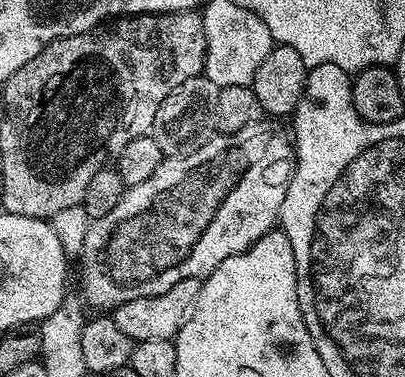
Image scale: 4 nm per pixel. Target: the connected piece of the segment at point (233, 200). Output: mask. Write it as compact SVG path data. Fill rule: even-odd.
M267 122L251 124L229 136L213 135L190 154L164 159L146 182L125 187L110 214L89 223L84 249L78 257L79 291L87 307L111 310L122 306L122 302L134 302L134 298L166 294L170 286L186 278L209 276L226 258L244 252L277 227L293 167L294 144L289 133Z

